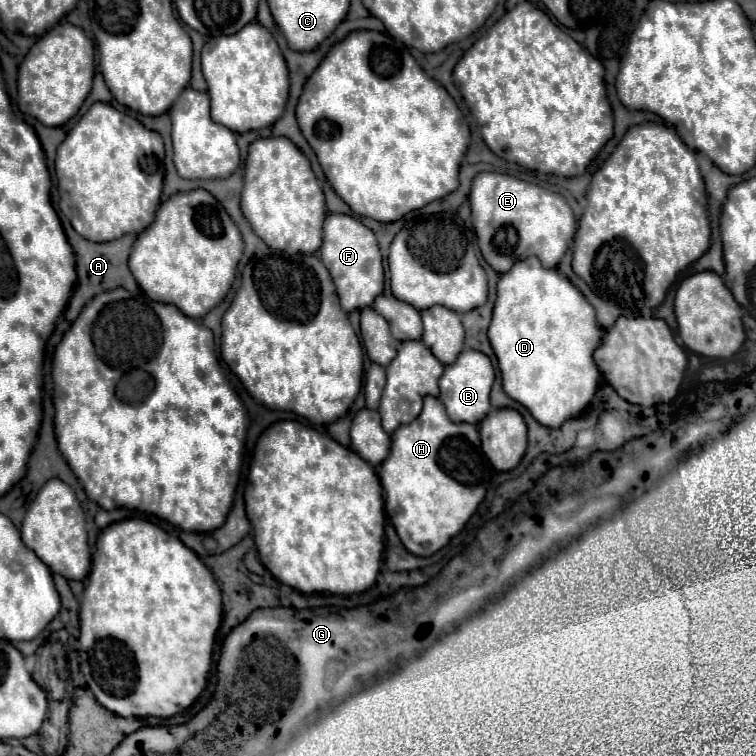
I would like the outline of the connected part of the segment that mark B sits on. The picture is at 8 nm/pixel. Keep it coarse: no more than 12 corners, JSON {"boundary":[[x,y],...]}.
{"boundary":[[464,349],[444,367],[440,401],[454,423],[490,411],[494,367]]}

